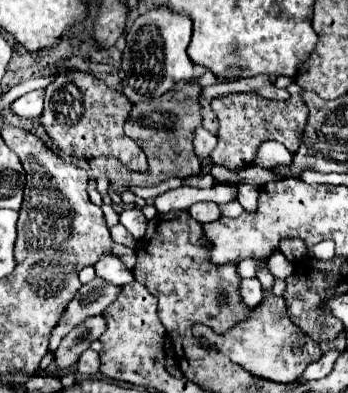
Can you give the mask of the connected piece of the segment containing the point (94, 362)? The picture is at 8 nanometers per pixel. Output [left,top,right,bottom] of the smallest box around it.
[76,349,100,375]

